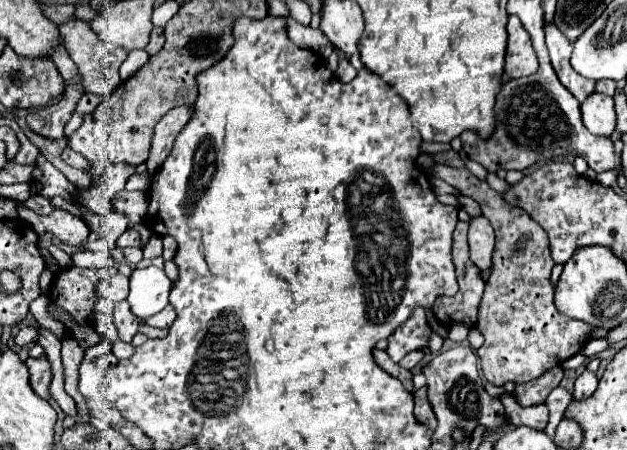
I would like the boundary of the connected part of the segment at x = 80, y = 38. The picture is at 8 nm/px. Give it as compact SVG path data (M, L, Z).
M72 20L66 24L60 24L60 34L64 38L64 46L66 46L70 58L76 62L76 66L82 74L84 92L108 98L112 94L112 90L116 90L122 84L118 68L128 58L128 50L122 50L122 46L116 46L116 44L110 44L110 42L98 38L98 34L84 20Z

